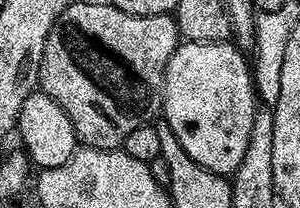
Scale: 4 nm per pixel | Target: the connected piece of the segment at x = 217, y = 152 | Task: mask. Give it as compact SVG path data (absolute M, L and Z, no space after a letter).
M183 41L173 51L165 71L163 84L162 116L173 127L181 147L193 163L201 163L214 173L234 174L235 169L245 159L245 147L249 147L249 135L253 131L253 119L257 112L257 94L252 66L234 44L214 41Z

